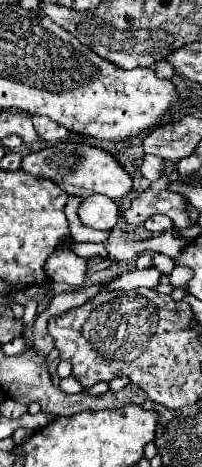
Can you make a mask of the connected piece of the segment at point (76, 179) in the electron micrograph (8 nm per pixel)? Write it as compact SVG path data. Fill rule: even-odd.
M59 143L53 147L41 149L37 153L29 153L21 161L21 169L35 177L51 179L69 195L77 195L81 199L101 193L101 195L107 195L107 197L119 201L133 187L131 177L121 169L121 165L107 151L89 147L89 145L79 145L79 143Z

